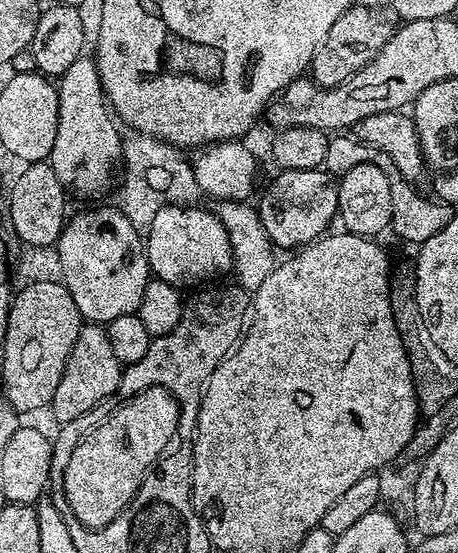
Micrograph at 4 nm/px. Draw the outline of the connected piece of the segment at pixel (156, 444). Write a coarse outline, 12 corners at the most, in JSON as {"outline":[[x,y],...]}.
{"outline":[[150,384],[75,446],[64,503],[106,528],[174,443],[177,400]]}

